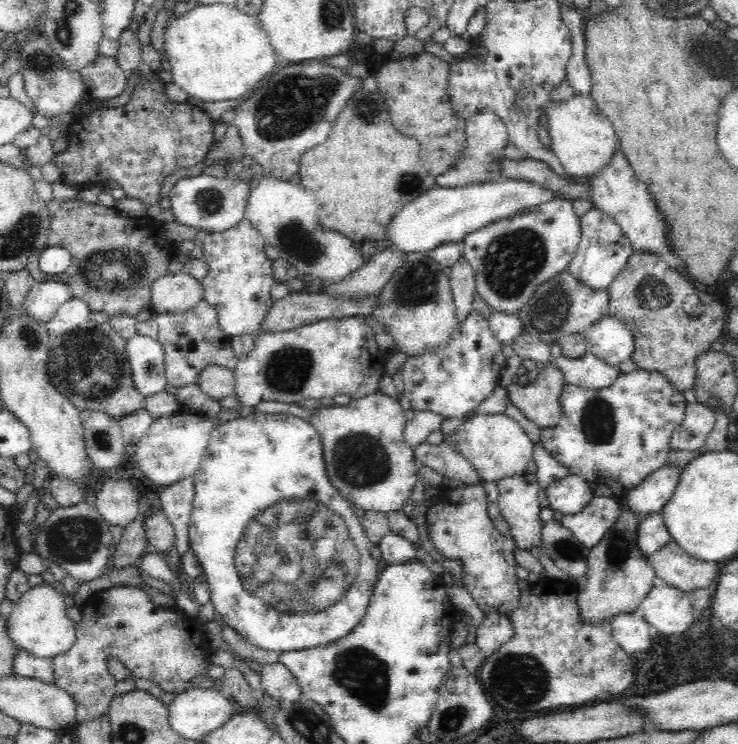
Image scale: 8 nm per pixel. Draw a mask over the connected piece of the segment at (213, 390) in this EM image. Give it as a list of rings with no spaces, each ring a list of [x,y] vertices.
[[[210,365],[197,376],[196,384],[205,395],[220,401],[233,394],[236,384],[233,367]]]

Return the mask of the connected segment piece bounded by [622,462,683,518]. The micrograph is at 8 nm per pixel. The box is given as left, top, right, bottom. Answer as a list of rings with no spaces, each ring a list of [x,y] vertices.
[[[666,463],[631,490],[622,501],[629,509],[643,518],[648,514],[661,514],[674,495],[683,468]]]

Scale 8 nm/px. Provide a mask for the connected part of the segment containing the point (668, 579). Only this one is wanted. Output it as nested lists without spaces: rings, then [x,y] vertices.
[[[672,540],[649,557],[658,582],[682,591],[690,592],[706,586],[712,589],[720,573],[716,564],[705,564],[690,556]]]

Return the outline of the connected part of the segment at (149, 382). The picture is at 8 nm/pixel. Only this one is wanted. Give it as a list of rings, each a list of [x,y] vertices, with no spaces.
[[[136,333],[125,344],[132,382],[144,395],[164,391],[166,377],[164,372],[164,349],[157,339]]]

